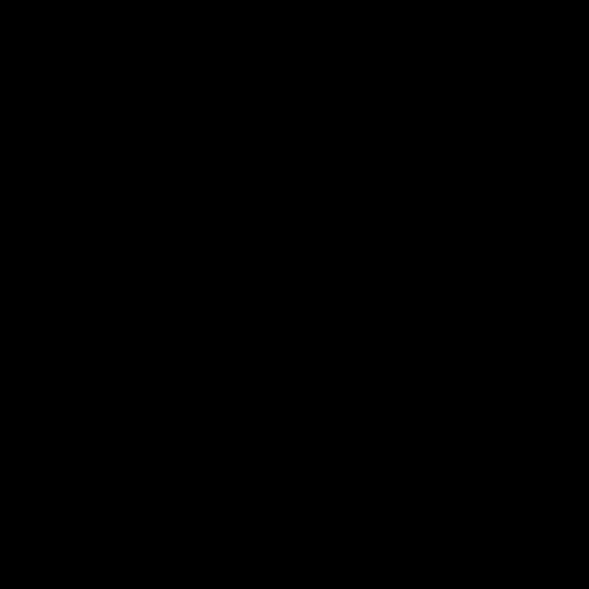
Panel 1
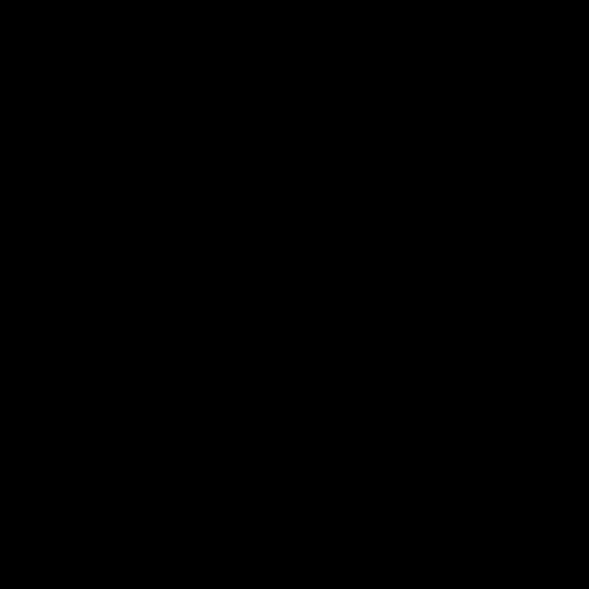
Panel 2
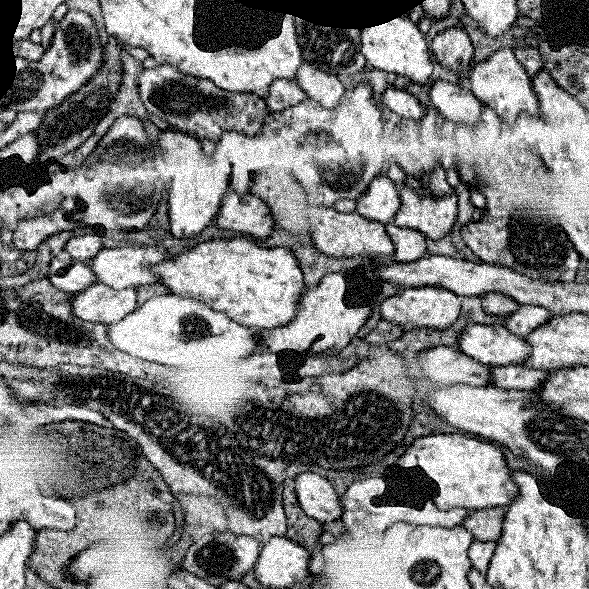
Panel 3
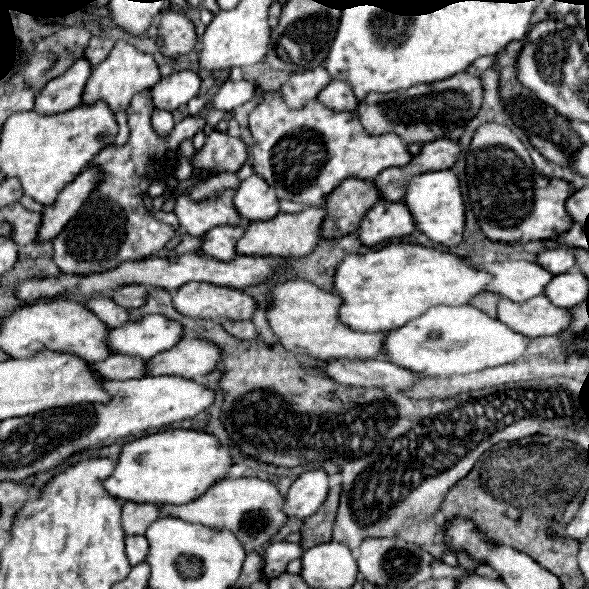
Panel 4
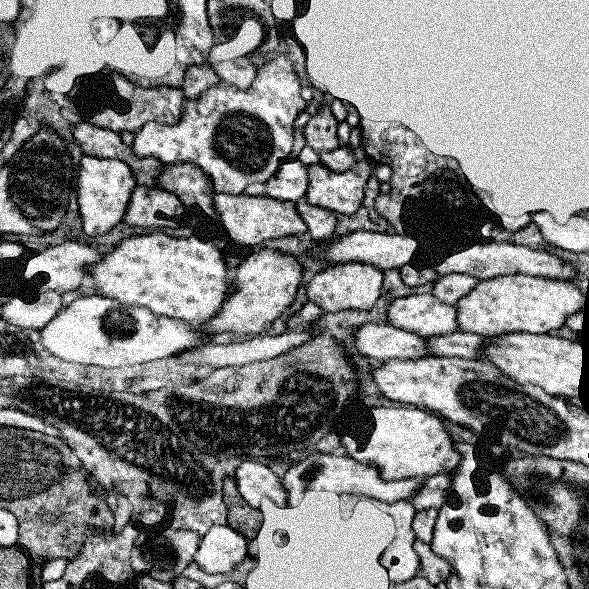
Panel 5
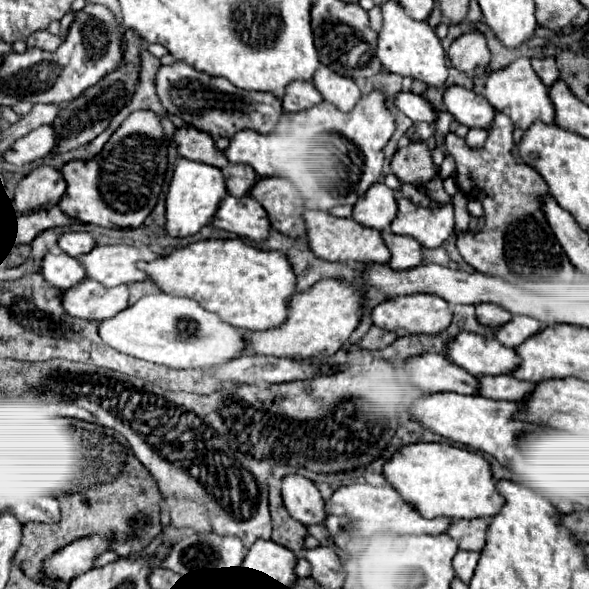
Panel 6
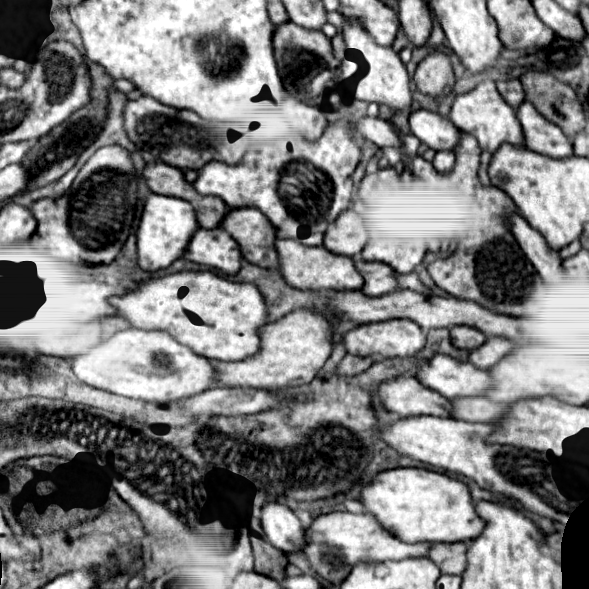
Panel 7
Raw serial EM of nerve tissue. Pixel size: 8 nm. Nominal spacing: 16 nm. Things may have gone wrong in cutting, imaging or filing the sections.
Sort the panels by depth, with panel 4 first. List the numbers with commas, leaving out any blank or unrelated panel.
4, 7, 6, 3, 5

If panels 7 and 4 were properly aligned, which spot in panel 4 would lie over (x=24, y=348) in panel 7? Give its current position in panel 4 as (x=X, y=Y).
(x=572, y=330)

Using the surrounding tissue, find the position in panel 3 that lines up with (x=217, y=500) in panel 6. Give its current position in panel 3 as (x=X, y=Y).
(x=231, y=499)

